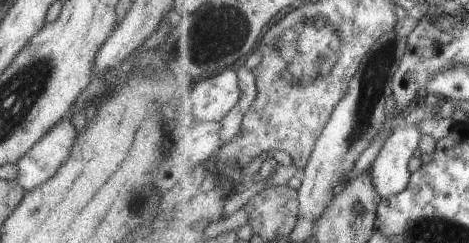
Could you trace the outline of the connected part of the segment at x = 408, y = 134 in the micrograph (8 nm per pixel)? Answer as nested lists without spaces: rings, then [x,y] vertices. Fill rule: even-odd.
[[[419,121],[412,125],[397,125],[369,165],[372,183],[383,198],[398,195],[408,187],[413,174],[408,163],[420,145],[420,137]]]

